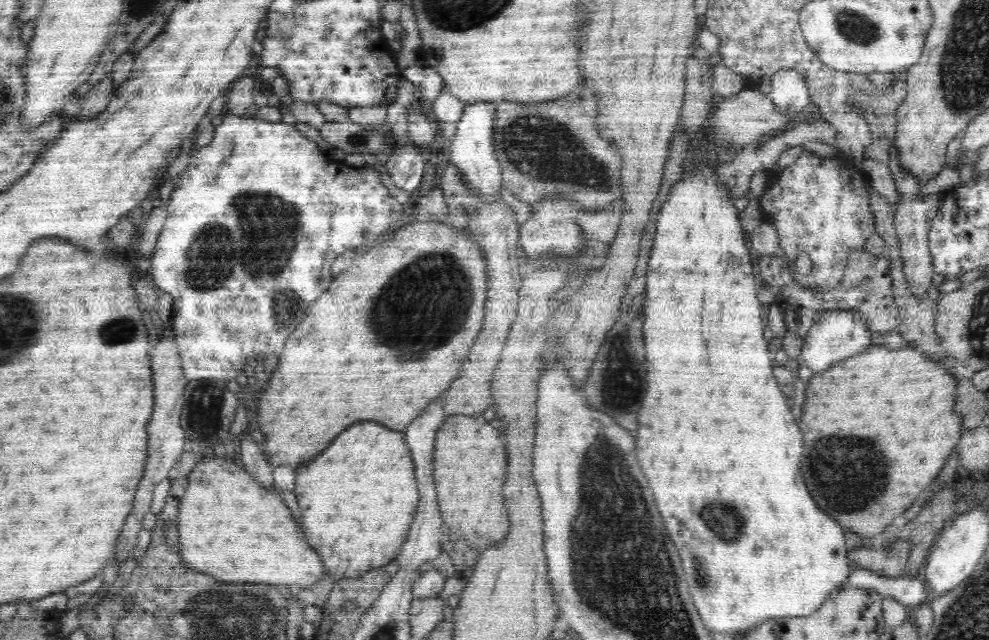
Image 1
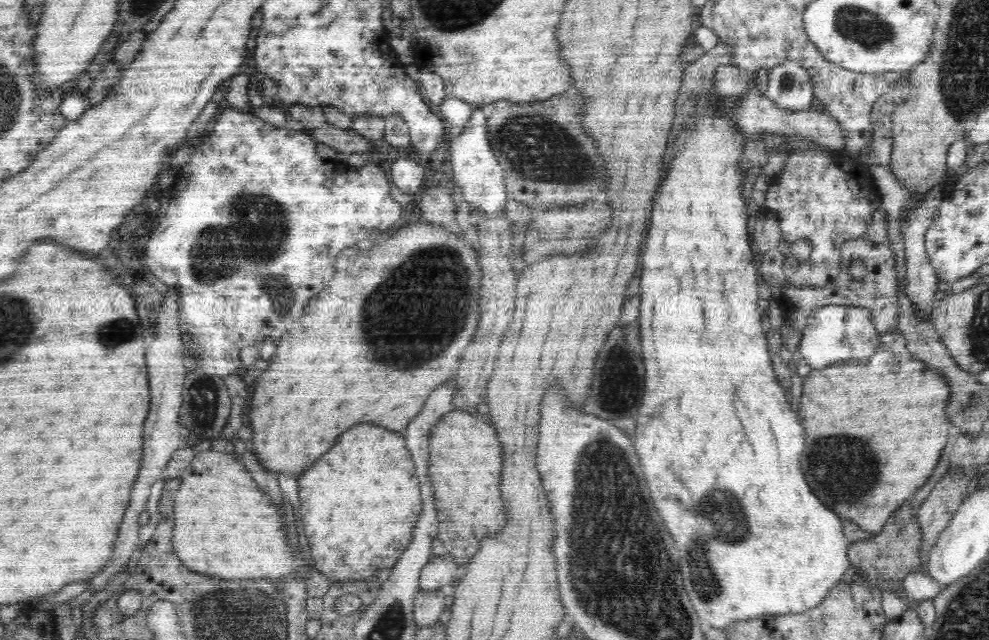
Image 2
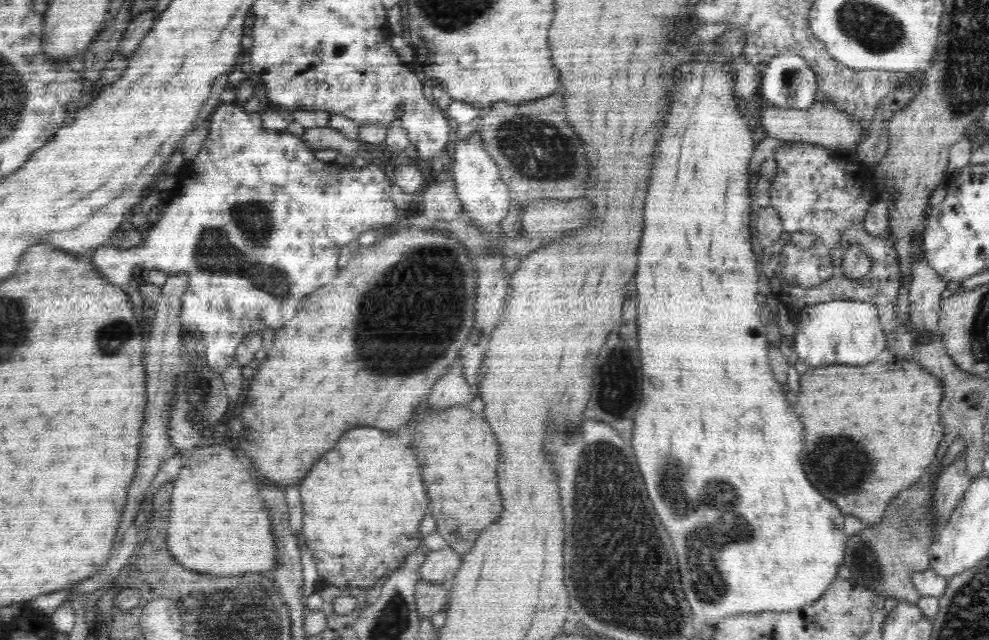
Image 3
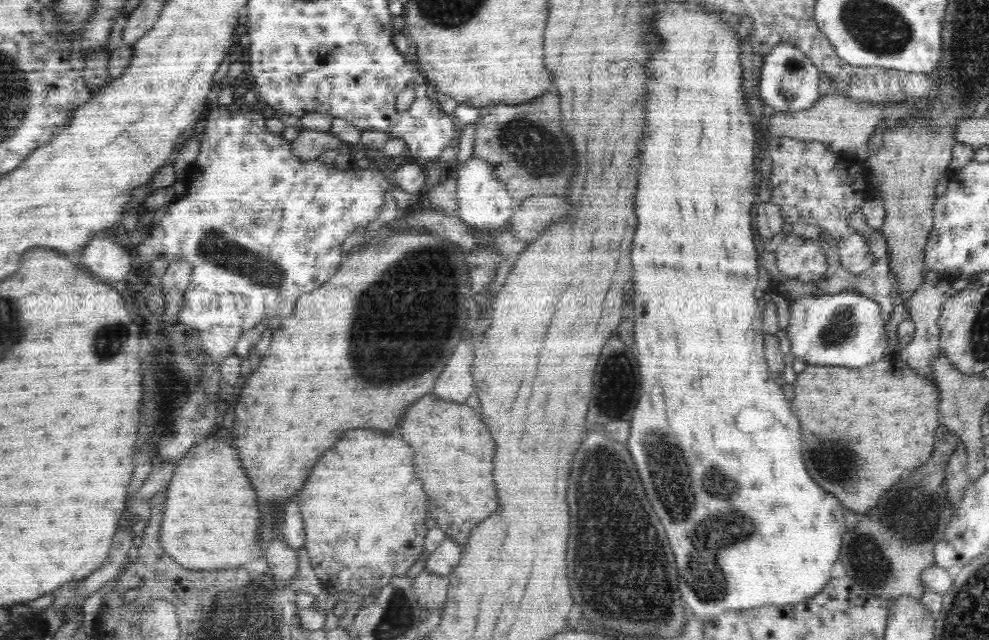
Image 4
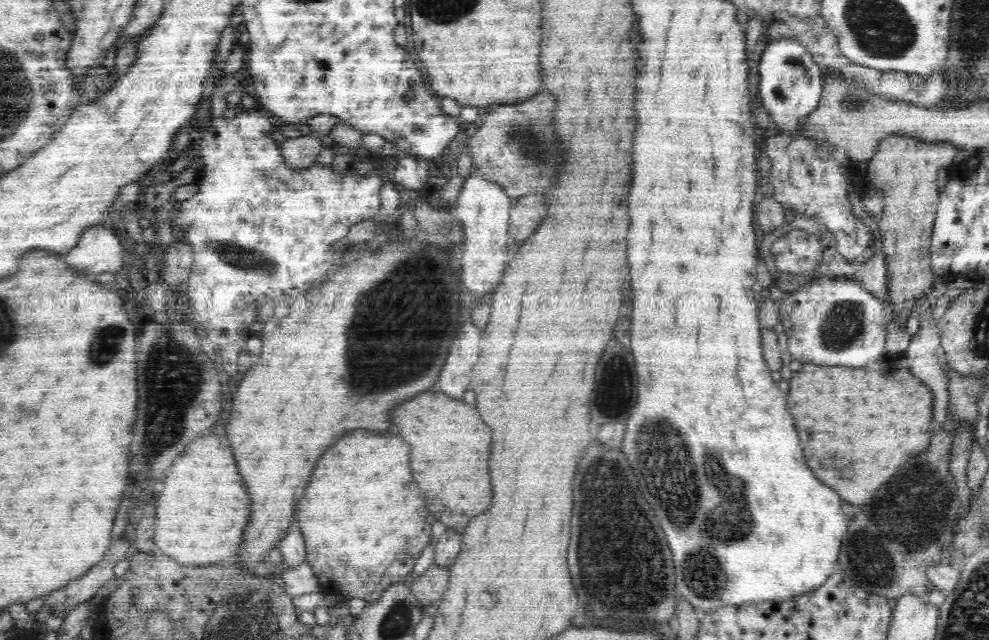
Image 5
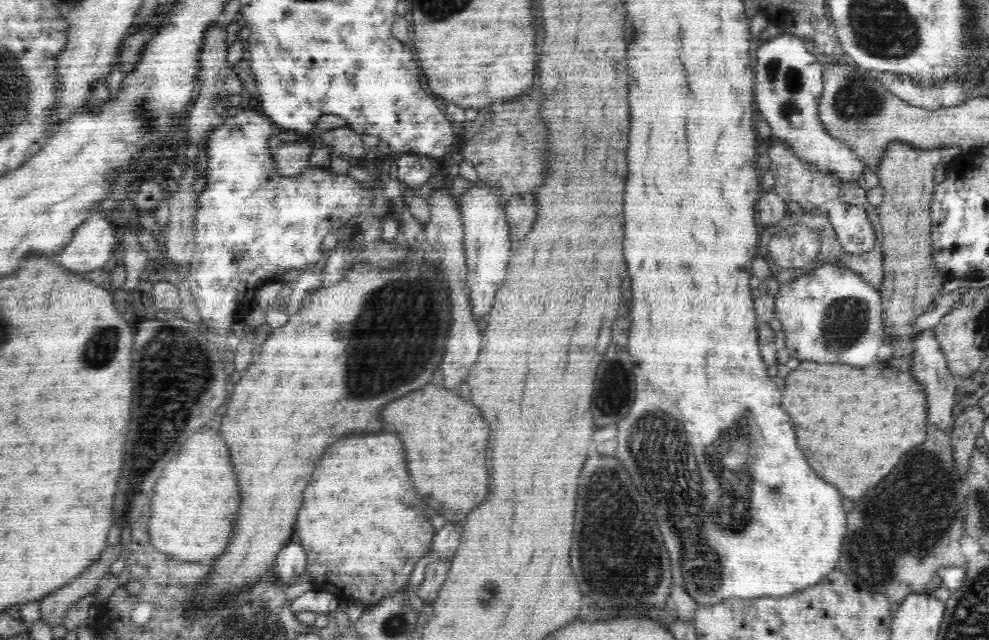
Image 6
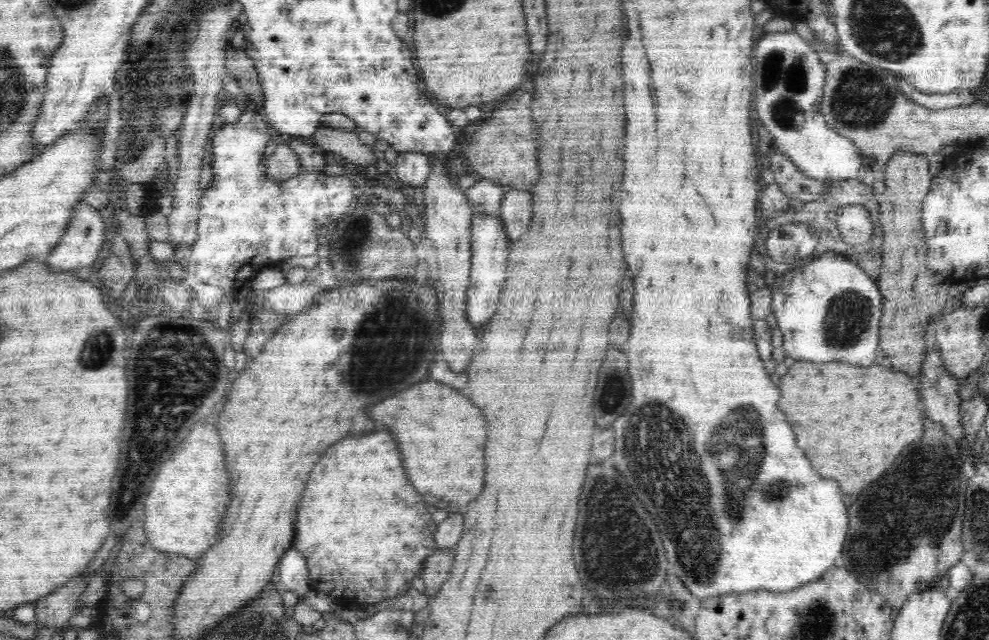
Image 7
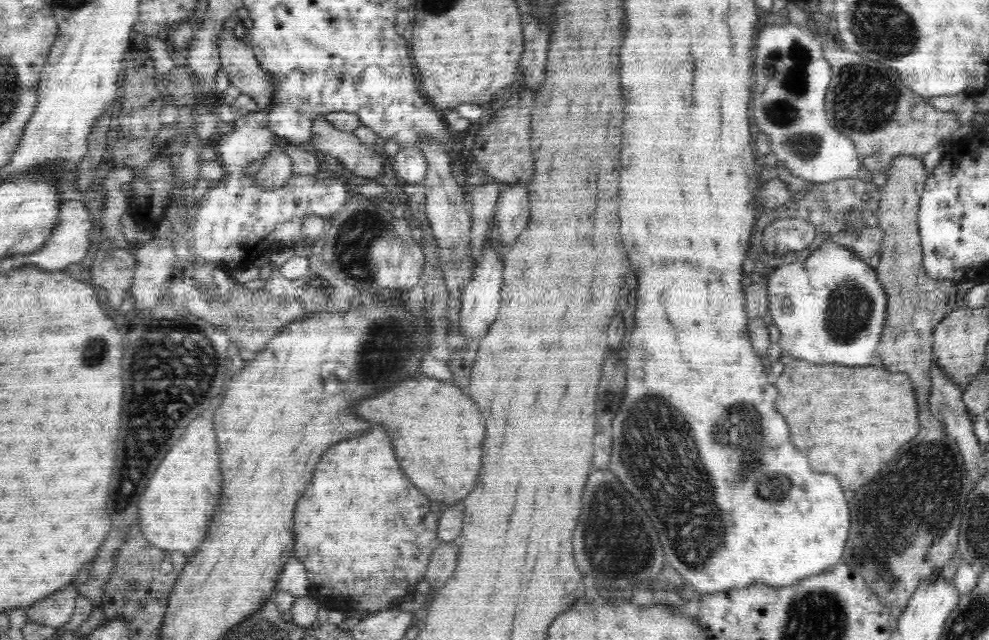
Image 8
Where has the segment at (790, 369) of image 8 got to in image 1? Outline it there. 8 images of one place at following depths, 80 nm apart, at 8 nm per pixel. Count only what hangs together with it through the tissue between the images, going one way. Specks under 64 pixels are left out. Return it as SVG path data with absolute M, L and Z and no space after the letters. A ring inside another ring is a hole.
M872 346L822 374L813 374L807 386L808 400L799 422L806 446L802 456L804 482L820 510L832 514L844 531L878 540L884 528L938 478L946 458L960 442L964 430L962 418L954 412L956 378L944 360L934 360L910 346L904 350Z

